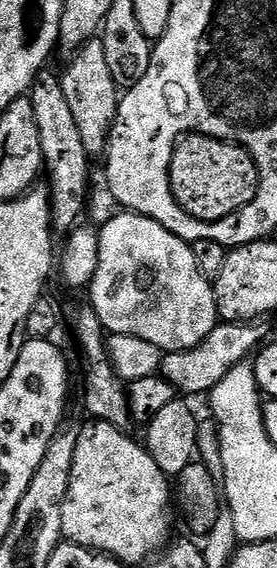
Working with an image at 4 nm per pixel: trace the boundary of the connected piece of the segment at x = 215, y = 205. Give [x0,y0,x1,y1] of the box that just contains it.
[171,134,259,220]

